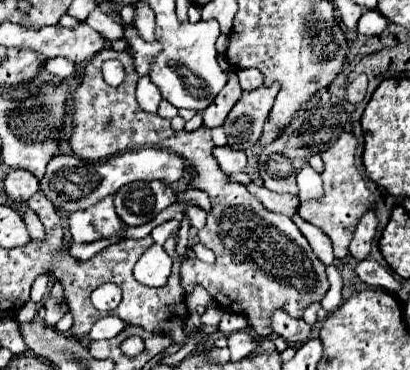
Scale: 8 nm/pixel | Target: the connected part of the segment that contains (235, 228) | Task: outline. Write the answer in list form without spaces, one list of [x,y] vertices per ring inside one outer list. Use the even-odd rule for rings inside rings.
[[[107,48],[100,51],[100,55],[96,55],[96,59],[92,59],[88,63],[84,81],[74,93],[74,129],[70,133],[70,145],[72,145],[74,153],[88,161],[106,161],[106,157],[110,157],[110,155],[132,151],[132,149],[142,149],[142,147],[160,147],[160,149],[180,155],[192,169],[192,187],[206,191],[212,201],[212,209],[206,215],[206,225],[198,231],[198,239],[202,245],[206,245],[208,249],[212,249],[216,253],[216,263],[210,267],[200,265],[200,269],[190,269],[190,263],[182,263],[180,279],[186,293],[190,293],[190,289],[188,289],[190,285],[200,283],[202,287],[208,289],[208,293],[214,297],[214,301],[224,311],[240,313],[240,315],[248,317],[250,327],[262,337],[272,333],[268,315],[274,309],[280,307],[286,313],[290,313],[292,317],[302,317],[306,305],[310,305],[312,301],[322,301],[322,297],[326,295],[326,291],[330,287],[328,279],[326,279],[324,263],[312,253],[306,237],[300,233],[300,229],[294,225],[294,221],[290,217],[270,213],[268,209],[262,207],[262,203],[254,195],[250,195],[250,191],[244,185],[228,179],[228,175],[224,175],[220,171],[218,161],[212,153],[214,143],[212,143],[208,127],[202,125],[196,131],[172,131],[170,119],[164,119],[156,113],[142,111],[140,105],[136,103],[136,95],[134,95],[136,81],[138,81],[138,73],[134,67],[134,59],[126,53],[116,53],[112,48]],[[106,59],[120,59],[126,69],[126,81],[116,89],[110,87],[102,79],[102,63]]]

